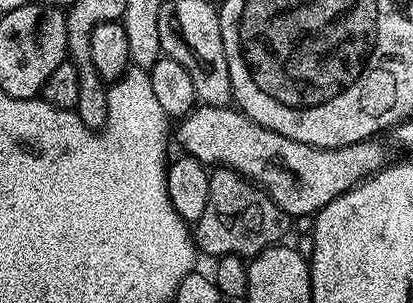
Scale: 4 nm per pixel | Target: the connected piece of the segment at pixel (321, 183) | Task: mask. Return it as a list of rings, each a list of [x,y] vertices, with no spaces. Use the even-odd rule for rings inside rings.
[[[197,106],[179,121],[180,144],[185,153],[205,166],[232,169],[264,189],[289,217],[321,212],[334,198],[349,192],[361,180],[387,168],[389,145],[373,138],[345,148],[315,148],[294,142],[274,130],[256,124],[235,107]]]

